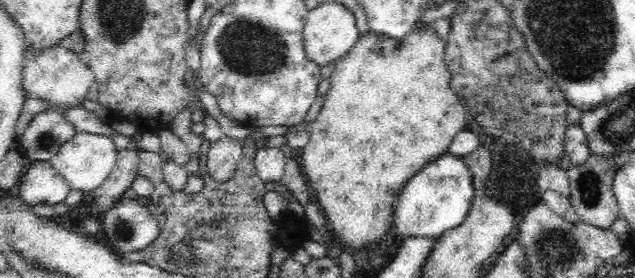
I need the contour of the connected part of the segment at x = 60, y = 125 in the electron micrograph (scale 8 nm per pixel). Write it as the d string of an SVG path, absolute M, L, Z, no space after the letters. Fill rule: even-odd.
M49 110L37 113L22 135L17 146L23 148L23 157L29 161L50 160L59 153L61 145L76 134L62 111Z

